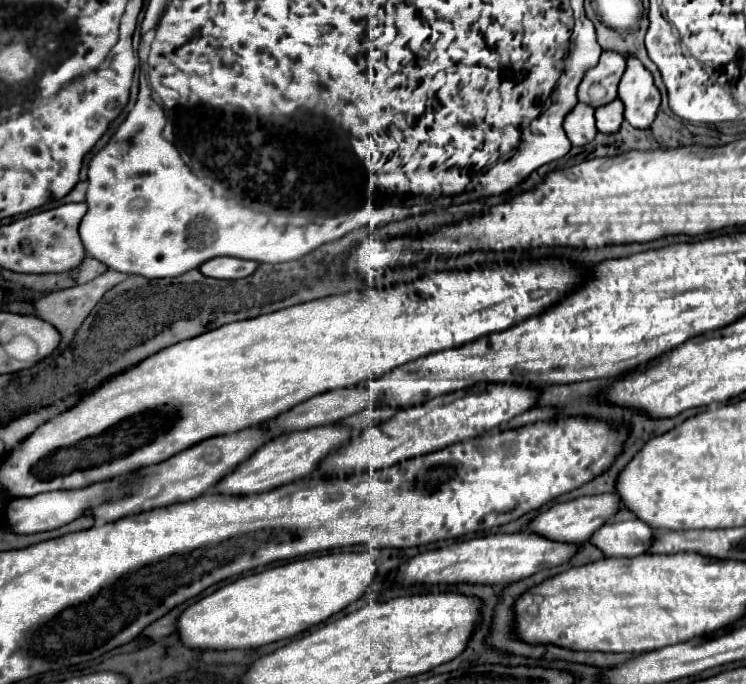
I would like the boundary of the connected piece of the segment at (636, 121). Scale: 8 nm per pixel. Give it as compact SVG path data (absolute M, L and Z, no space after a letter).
M628 56L626 62L628 62L626 72L622 74L622 78L618 82L618 98L624 104L624 118L634 128L648 128L656 118L656 112L658 112L658 106L660 106L660 92L654 86L654 78L652 78L650 70L646 70L644 64L636 56Z

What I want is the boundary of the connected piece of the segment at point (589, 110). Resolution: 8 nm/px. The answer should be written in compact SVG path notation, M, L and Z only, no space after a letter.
M578 102L564 118L564 132L572 146L584 146L596 136L596 122L594 122L594 108L588 104Z

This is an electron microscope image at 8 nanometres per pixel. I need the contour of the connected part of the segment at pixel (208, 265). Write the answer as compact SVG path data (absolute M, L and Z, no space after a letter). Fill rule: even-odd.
M212 258L206 260L200 266L200 272L210 276L210 278L224 278L224 280L236 280L236 278L246 278L248 274L252 274L252 270L256 270L256 262L248 262L248 260L240 260L240 258Z

